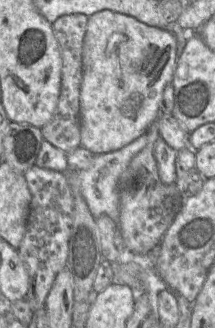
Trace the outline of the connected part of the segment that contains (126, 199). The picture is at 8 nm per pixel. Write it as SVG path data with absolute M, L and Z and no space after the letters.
M156 122L145 134L147 135L146 146L132 158L118 182L120 204L118 225L123 243L128 251L140 255L156 252L165 232L184 202L184 195L176 182L165 185L159 178L154 146L161 136Z

